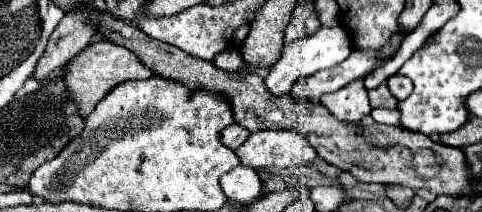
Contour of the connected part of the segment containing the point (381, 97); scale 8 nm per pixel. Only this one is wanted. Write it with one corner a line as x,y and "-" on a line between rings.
384,83
378,89
368,91
368,95
370,95
370,105
372,107
390,107
390,109
394,109
398,105
396,97
390,93
388,85
384,85

